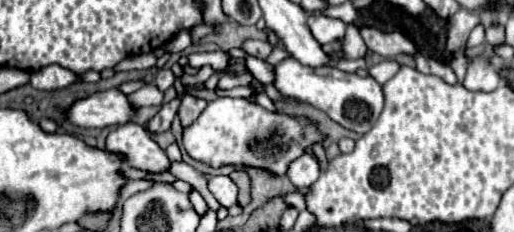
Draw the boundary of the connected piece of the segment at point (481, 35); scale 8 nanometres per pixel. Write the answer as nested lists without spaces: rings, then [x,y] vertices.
[[[479,24],[472,30],[468,38],[466,48],[469,49],[478,46],[482,44],[484,40],[485,40],[485,28],[483,25]]]

